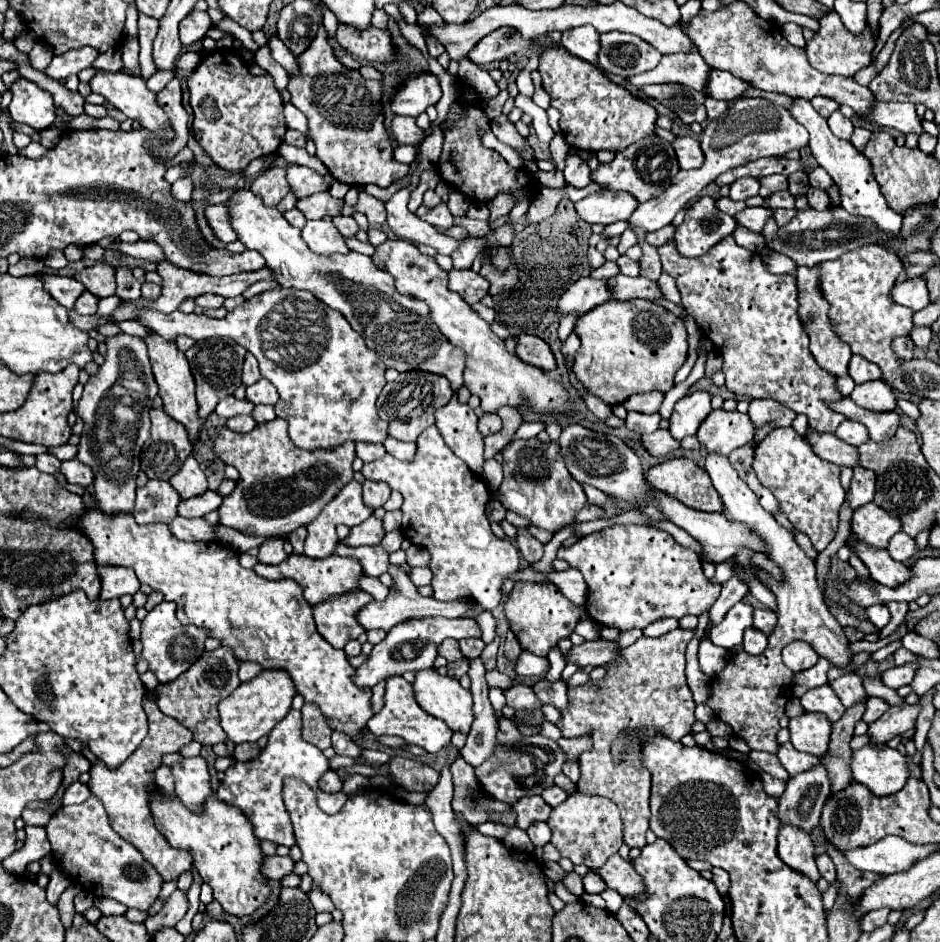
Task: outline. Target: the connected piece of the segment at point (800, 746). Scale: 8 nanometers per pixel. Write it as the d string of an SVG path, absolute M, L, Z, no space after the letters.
M806 712L798 718L790 720L790 736L792 744L800 752L808 752L812 756L822 756L828 750L832 722L818 712Z

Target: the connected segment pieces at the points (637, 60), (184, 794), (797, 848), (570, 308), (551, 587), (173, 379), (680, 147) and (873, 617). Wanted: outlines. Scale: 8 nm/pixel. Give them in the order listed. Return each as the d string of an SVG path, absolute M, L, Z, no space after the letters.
M606 32L600 36L600 44L602 48L598 56L598 66L620 78L648 72L662 58L662 54L654 46L650 46L642 38L636 38L634 34Z
M202 756L182 758L180 764L172 766L172 772L176 778L176 796L190 812L200 814L206 800L214 794L206 760Z
M780 826L778 856L792 870L808 876L814 884L818 882L820 872L814 862L814 846L804 830L796 830L796 826Z
M580 278L574 282L566 294L558 300L558 314L564 316L568 312L586 314L594 306L608 302L612 296L612 290L608 286L608 280L596 280L596 278Z
M516 582L504 604L504 612L510 620L510 630L518 636L520 646L536 656L546 656L560 638L568 638L574 632L582 608L572 604L552 582Z
M148 330L148 336L142 338L142 340L148 346L148 358L150 358L150 364L152 364L152 374L154 374L156 384L158 384L158 396L164 400L164 412L168 416L172 416L174 420L178 420L180 424L184 424L184 428L188 430L190 440L196 442L200 426L202 426L202 420L196 416L194 378L192 378L192 372L190 372L190 366L188 366L188 360L184 356L184 352L178 350L176 342L164 340L152 330Z
M678 136L672 142L672 148L676 152L676 158L678 158L682 170L692 170L692 168L700 168L702 166L704 154L702 154L702 148L700 148L696 138L692 138L692 136Z
M870 606L866 608L866 618L878 626L878 628L884 628L888 622L890 622L890 612L886 606Z

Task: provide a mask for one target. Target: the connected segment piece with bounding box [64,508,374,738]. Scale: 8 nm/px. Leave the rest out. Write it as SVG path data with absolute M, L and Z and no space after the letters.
M86 508L80 518L66 520L64 526L80 530L92 542L94 560L98 566L108 564L108 566L132 568L142 584L148 584L152 590L162 592L164 598L170 598L178 604L176 616L182 624L196 624L196 626L204 626L212 630L214 638L222 638L222 644L234 650L234 656L238 662L250 660L250 662L258 662L262 668L286 670L292 676L298 694L302 694L306 702L316 702L320 710L328 716L328 724L332 730L344 732L352 738L362 736L366 722L374 714L370 708L372 692L360 690L350 680L350 676L354 674L354 668L350 666L344 650L336 650L318 634L314 618L312 618L312 606L304 600L302 588L298 586L298 582L264 580L254 570L242 568L238 564L238 552L230 550L228 546L216 544L213 541L182 542L170 532L168 524L140 526L134 522L130 512L104 514L98 508Z

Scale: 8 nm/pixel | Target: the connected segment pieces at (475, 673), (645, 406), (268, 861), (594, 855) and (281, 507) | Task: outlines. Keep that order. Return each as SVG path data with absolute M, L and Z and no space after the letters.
M472 658L468 676L472 680L472 696L474 696L474 714L476 720L472 724L472 730L468 734L466 746L460 750L460 756L470 766L480 766L488 754L492 754L492 746L496 746L496 712L488 700L488 684L484 680L484 664L480 658Z
M644 392L644 394L632 394L628 398L628 402L622 402L624 408L628 412L644 412L644 414L652 414L652 412L658 412L660 404L664 400L664 394L662 392Z
M266 856L264 858L264 866L262 866L262 872L268 880L282 880L284 876L292 874L294 870L294 860L290 856Z
M574 792L552 810L548 826L552 828L552 844L560 850L560 854L564 858L570 858L574 864L588 866L590 870L604 866L606 860L614 856L622 846L620 810L608 798Z
M274 418L240 434L222 428L214 440L216 456L240 472L236 488L220 506L220 524L252 536L290 534L318 518L322 508L352 480L354 442L332 450L300 450L288 438L288 422Z

